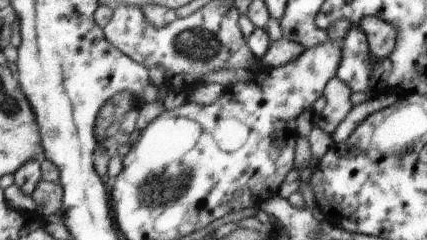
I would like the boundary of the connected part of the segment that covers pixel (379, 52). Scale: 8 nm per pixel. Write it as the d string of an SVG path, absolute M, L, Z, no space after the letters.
M365 16L359 25L367 37L371 61L377 63L393 53L398 39L398 31L393 25L375 16Z

